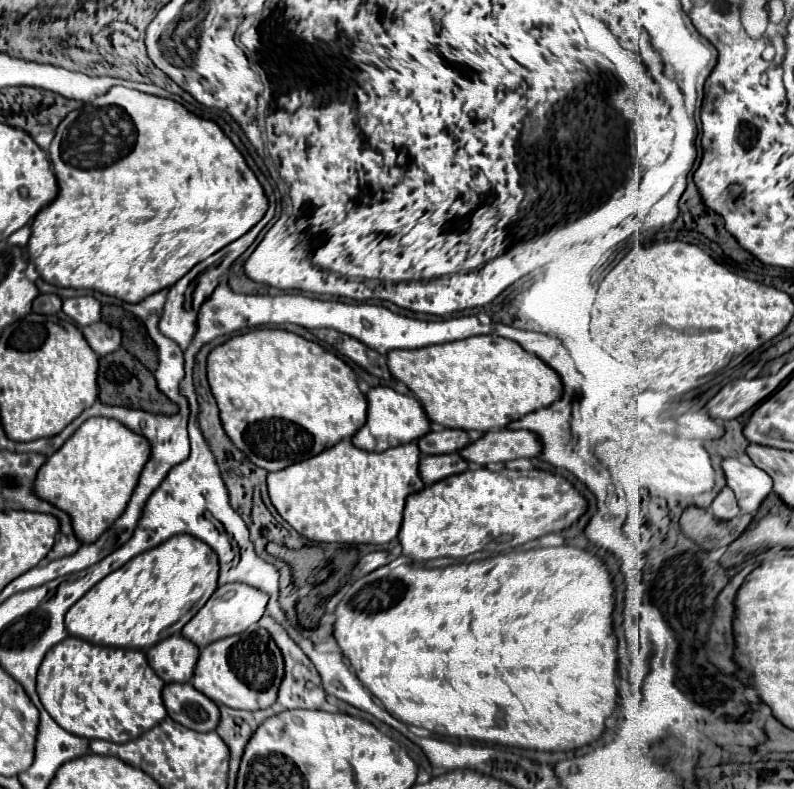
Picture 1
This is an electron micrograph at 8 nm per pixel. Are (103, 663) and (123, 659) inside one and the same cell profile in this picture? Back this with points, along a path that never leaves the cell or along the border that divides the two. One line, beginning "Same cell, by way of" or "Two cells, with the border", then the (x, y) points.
Same cell, by way of (113, 662)

